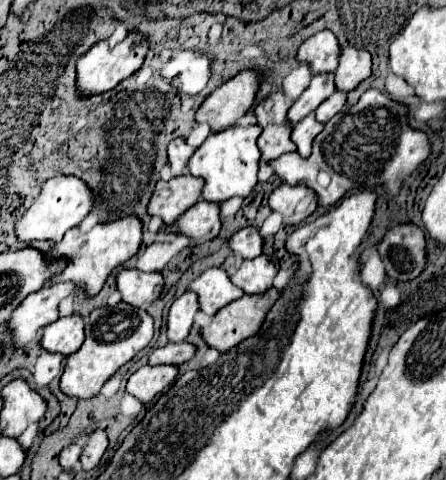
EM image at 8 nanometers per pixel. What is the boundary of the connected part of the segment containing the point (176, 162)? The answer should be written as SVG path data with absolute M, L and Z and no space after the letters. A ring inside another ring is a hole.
M176 138L168 144L168 164L172 168L172 176L180 176L186 172L186 166L192 154L194 154L194 148L188 146L184 138Z

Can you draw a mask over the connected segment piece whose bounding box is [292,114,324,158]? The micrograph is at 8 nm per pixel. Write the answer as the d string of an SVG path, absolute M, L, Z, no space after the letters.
M310 114L308 118L300 120L294 128L292 128L292 142L296 144L296 152L302 156L302 158L308 158L312 154L312 142L314 138L322 132L324 124L316 122L314 114Z

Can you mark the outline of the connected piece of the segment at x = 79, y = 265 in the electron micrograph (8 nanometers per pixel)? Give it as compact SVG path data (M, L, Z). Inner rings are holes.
M126 216L116 222L108 222L108 224L96 224L86 234L80 234L78 228L72 228L64 234L64 240L60 244L56 244L46 256L48 260L62 258L66 262L64 270L60 274L56 274L54 278L50 278L50 284L74 282L76 288L84 290L84 294L88 298L92 298L104 286L108 274L138 252L140 242L142 242L142 222L136 216Z

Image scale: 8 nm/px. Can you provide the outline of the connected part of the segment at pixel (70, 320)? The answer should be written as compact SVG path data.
M78 314L58 318L56 322L48 324L40 336L42 350L62 356L74 354L82 342L84 342L84 322L82 316Z

